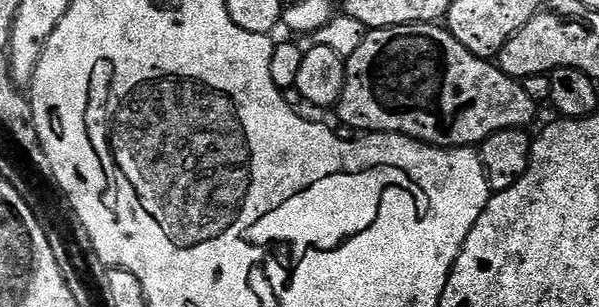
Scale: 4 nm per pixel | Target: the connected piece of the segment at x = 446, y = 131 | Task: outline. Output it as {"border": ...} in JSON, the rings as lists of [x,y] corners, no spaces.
{"border":[[[411,23],[401,27],[377,27],[367,32],[358,49],[355,49],[353,55],[346,59],[344,65],[344,88],[338,104],[339,111],[341,121],[346,126],[360,131],[356,133],[395,133],[397,135],[407,135],[409,139],[415,139],[417,143],[426,143],[433,147],[451,149],[453,147],[480,145],[492,135],[512,133],[517,129],[528,129],[524,127],[530,126],[535,121],[538,105],[530,97],[530,93],[526,93],[521,80],[511,79],[507,73],[500,70],[495,62],[479,59],[477,55],[470,53],[470,49],[463,47],[449,33],[447,26],[437,25],[436,23]]]}

